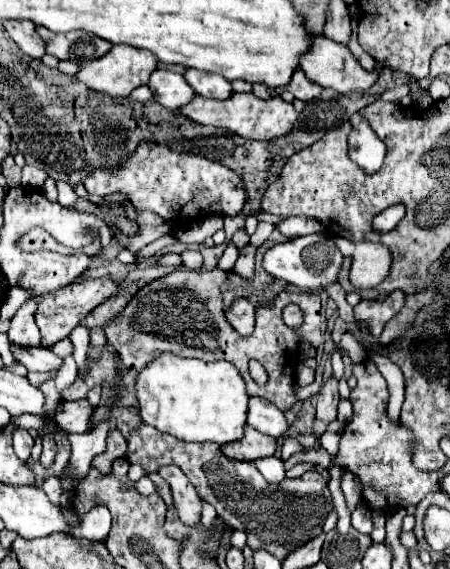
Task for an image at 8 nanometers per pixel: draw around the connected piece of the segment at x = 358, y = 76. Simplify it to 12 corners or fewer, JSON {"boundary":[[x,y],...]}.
{"boundary":[[313,37],[301,69],[337,93],[367,91],[367,71],[343,45]]}

